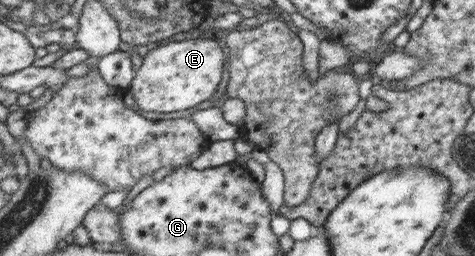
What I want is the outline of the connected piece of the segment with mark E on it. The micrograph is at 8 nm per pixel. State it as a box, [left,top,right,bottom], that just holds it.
[127,37,225,112]

